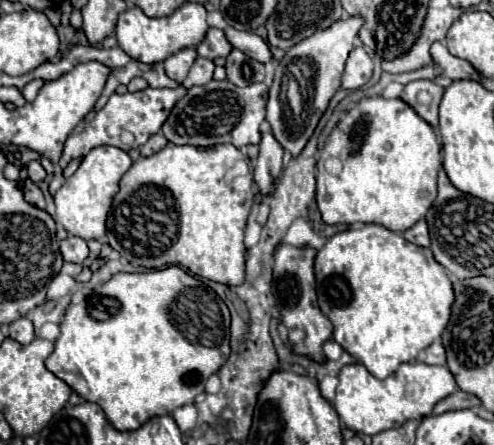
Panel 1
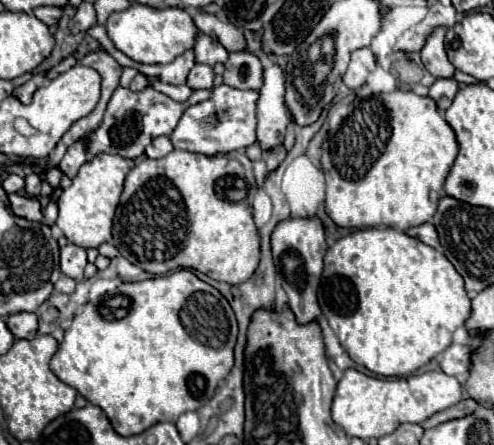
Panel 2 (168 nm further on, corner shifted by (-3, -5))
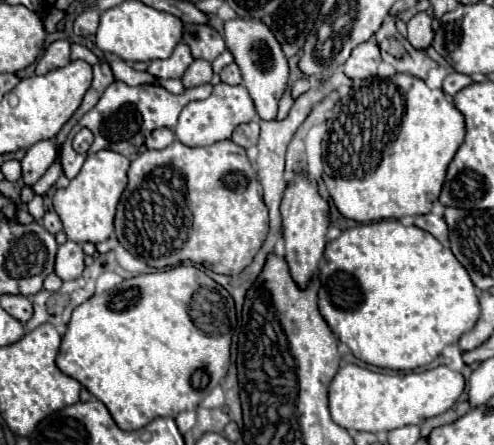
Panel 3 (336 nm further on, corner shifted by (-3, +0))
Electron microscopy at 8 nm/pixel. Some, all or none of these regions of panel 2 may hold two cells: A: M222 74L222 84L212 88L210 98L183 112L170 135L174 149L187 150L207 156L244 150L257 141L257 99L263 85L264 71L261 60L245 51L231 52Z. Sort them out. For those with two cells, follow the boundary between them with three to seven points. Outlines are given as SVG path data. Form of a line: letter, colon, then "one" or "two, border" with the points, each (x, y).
A: two, border (222, 83), (238, 88), (258, 90)

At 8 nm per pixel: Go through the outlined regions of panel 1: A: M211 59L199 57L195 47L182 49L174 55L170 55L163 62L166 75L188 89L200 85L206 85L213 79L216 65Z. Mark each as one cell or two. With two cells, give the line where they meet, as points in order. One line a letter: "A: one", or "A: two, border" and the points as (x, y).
A: two, border (198, 57), (193, 61), (187, 75), (180, 83)

